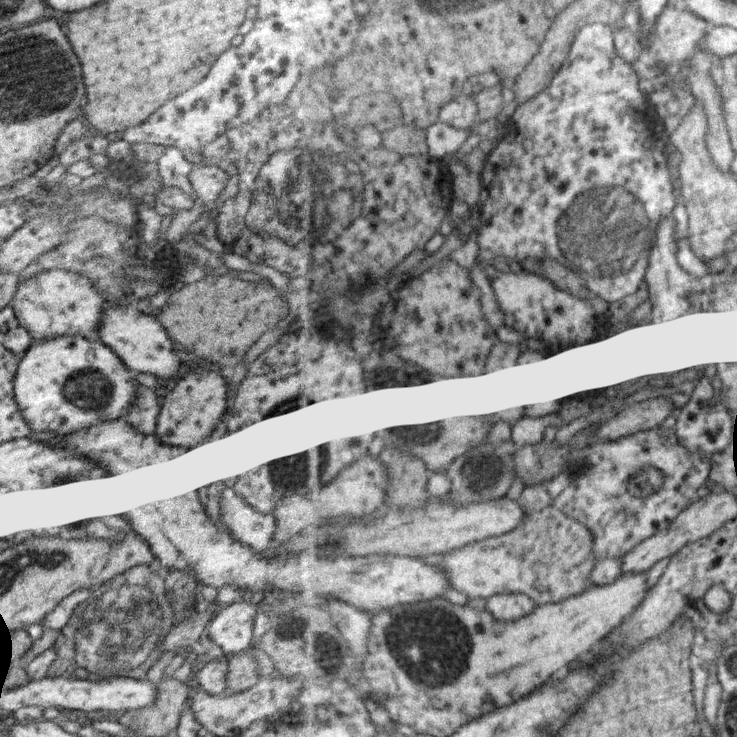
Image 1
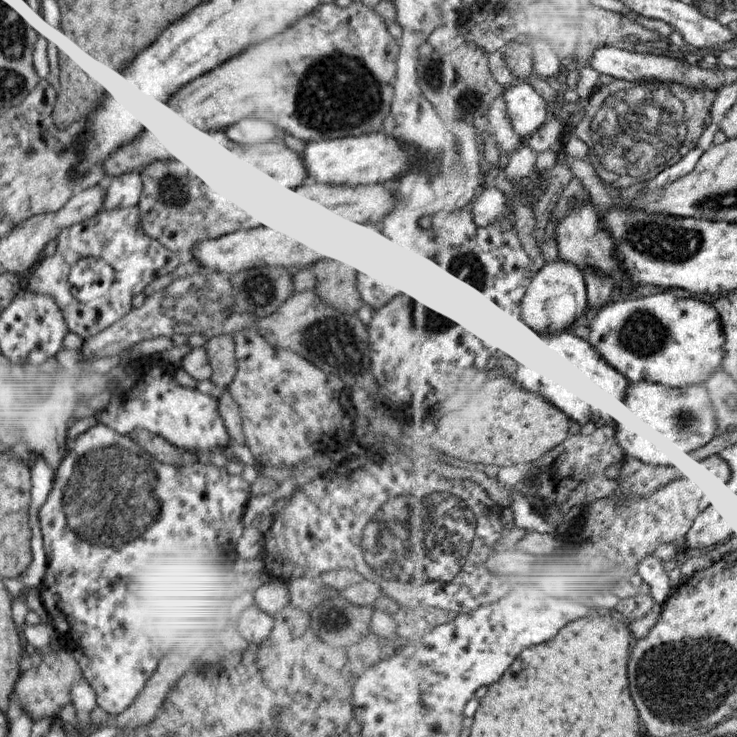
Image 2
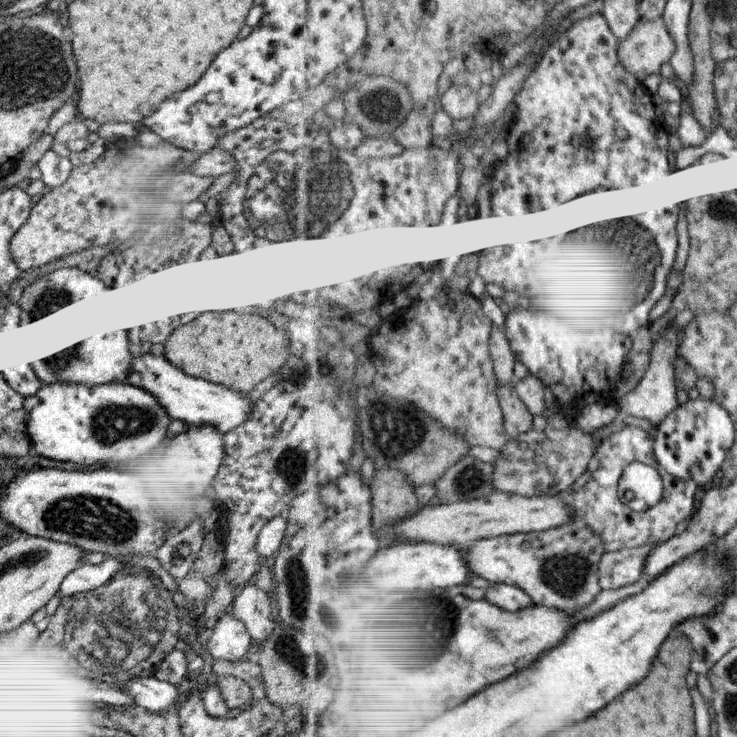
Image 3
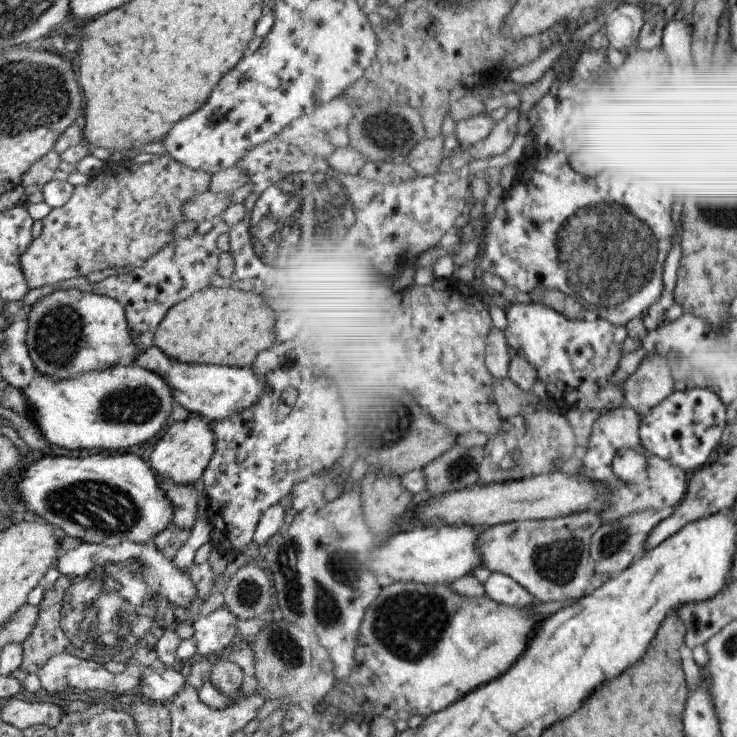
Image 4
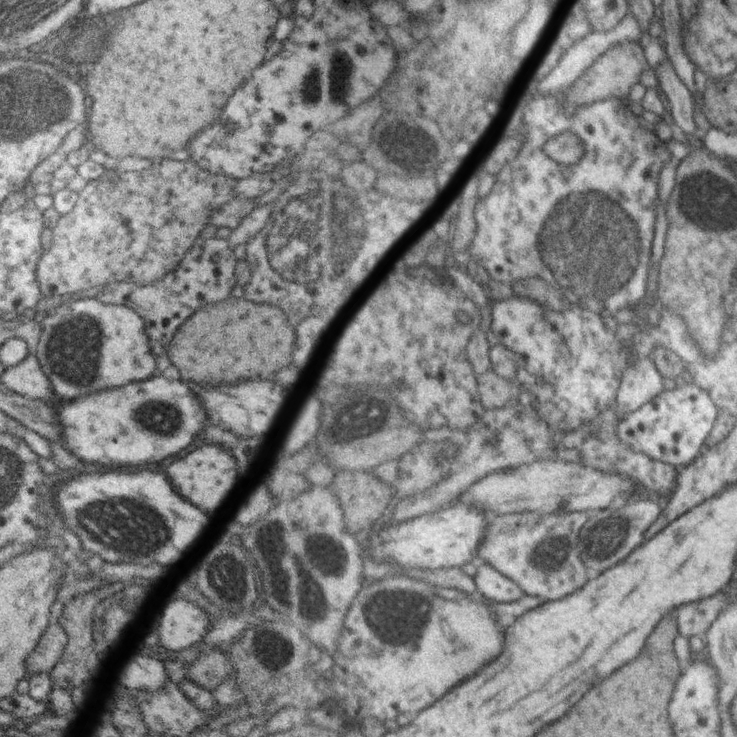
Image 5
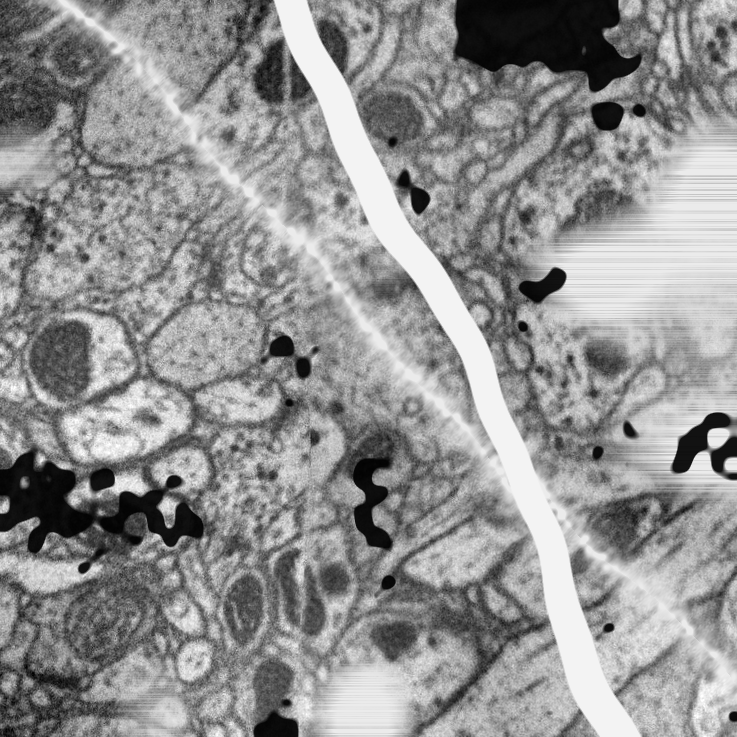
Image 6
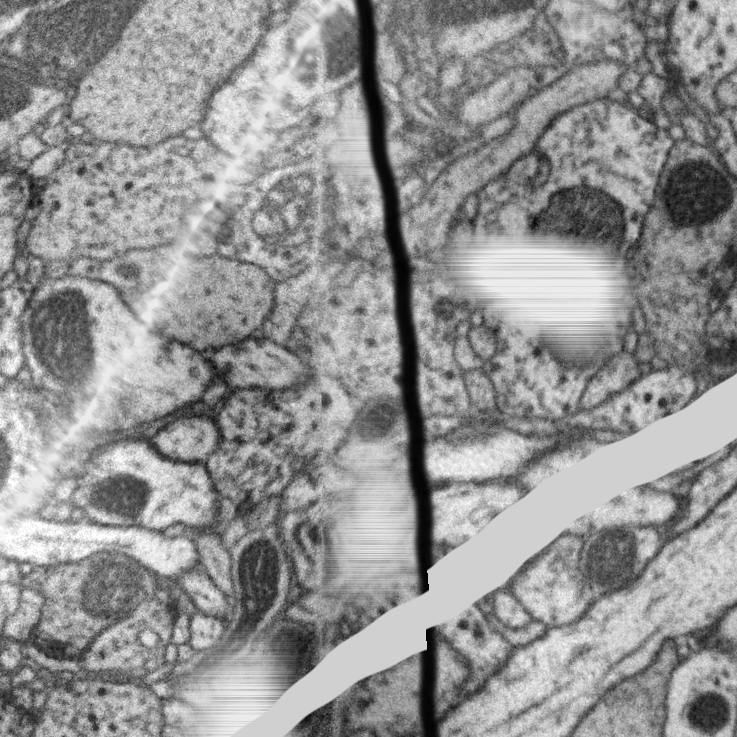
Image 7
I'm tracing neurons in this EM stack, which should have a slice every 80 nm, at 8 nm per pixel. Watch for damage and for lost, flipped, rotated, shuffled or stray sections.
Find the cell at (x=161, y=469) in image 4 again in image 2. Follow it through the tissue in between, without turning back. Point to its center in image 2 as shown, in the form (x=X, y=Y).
(x=555, y=296)

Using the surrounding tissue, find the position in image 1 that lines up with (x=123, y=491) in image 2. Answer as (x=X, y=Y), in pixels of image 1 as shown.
(x=592, y=235)

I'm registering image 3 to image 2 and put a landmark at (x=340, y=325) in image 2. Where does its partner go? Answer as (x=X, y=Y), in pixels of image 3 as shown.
(x=393, y=443)

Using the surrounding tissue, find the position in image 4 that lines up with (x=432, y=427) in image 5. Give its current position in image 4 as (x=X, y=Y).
(x=450, y=439)

